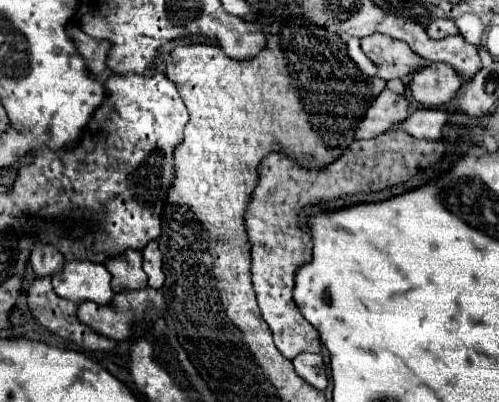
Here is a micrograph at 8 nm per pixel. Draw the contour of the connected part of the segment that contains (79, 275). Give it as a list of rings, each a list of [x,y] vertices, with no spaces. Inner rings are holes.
[[[90,261],[66,263],[62,273],[54,275],[54,291],[58,297],[74,303],[94,301],[98,305],[108,305],[114,297],[110,273],[104,265]]]

